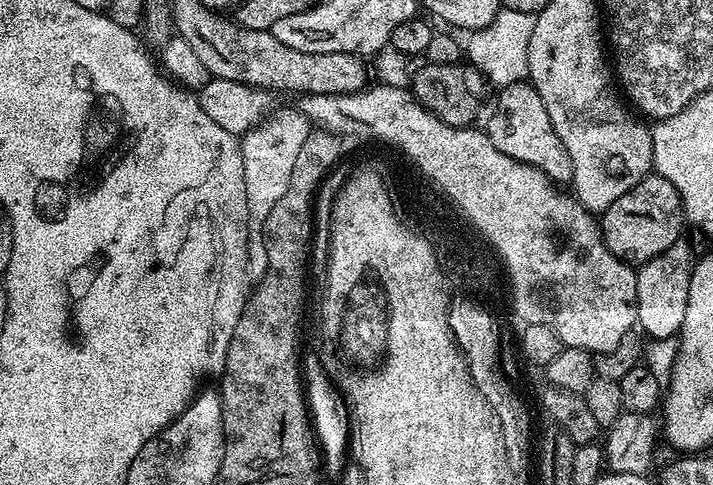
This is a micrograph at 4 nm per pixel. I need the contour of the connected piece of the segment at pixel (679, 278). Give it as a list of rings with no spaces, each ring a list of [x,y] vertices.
[[[684,238],[677,240],[674,246],[670,246],[662,254],[658,254],[639,265],[636,272],[636,318],[645,337],[653,340],[675,337],[686,318],[686,298],[690,294],[690,278],[694,267],[692,248],[686,240]]]

